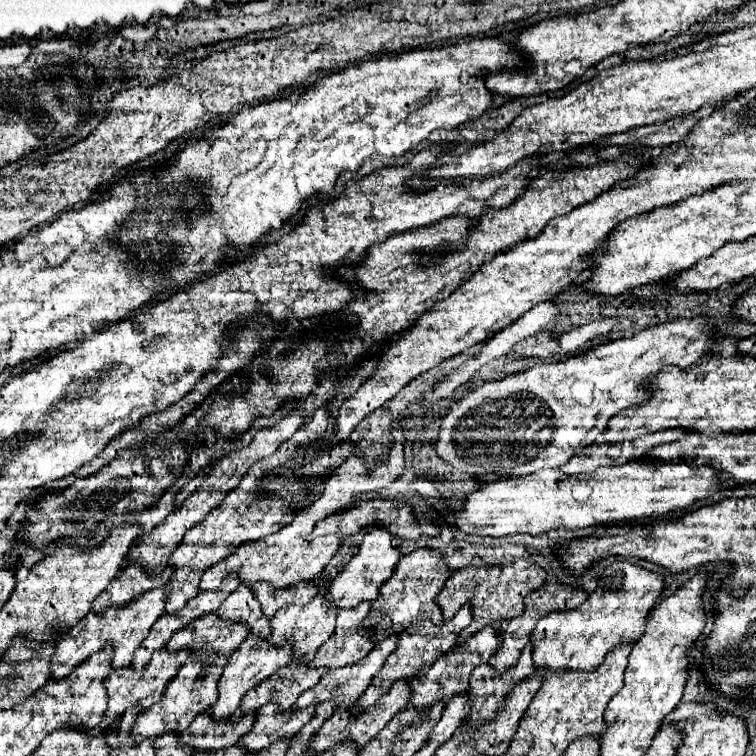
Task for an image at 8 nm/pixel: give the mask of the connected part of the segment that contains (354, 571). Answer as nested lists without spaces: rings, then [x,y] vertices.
[[[379,526],[369,528],[369,532],[365,534],[359,546],[359,552],[351,558],[349,564],[345,564],[345,568],[337,574],[337,578],[333,578],[327,600],[337,608],[353,608],[361,600],[375,600],[379,594],[379,586],[393,574],[397,562],[401,560],[401,548],[393,546],[391,544],[393,540],[395,536],[391,536],[387,528],[379,528]]]

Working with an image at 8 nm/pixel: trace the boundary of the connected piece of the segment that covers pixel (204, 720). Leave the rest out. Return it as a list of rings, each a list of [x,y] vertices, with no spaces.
[[[201,712],[191,726],[181,732],[181,736],[185,744],[195,746],[197,750],[227,748],[237,744],[239,736],[243,736],[243,732],[247,732],[255,720],[255,712],[251,712],[251,716],[243,716],[243,720],[215,720],[215,716],[209,716],[209,712]]]

